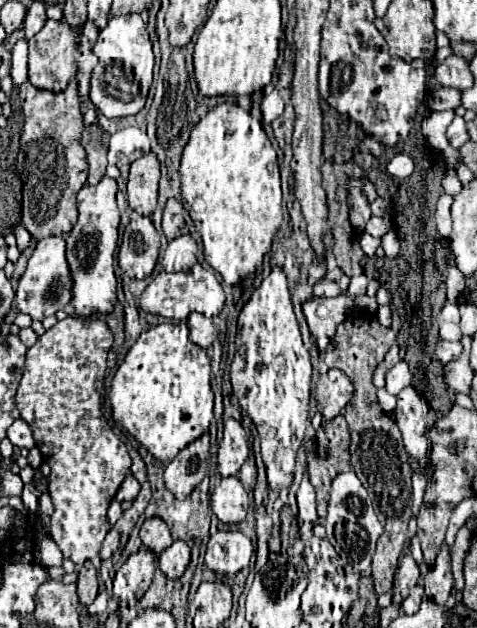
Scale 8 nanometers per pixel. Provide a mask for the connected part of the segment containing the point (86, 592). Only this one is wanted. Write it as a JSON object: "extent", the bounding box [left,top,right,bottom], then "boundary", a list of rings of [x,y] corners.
{"extent":[78,560,98,606],"boundary":[[[86,560],[78,570],[78,598],[82,604],[90,606],[98,594],[98,582],[96,582],[96,568],[92,566],[90,560]]]}

